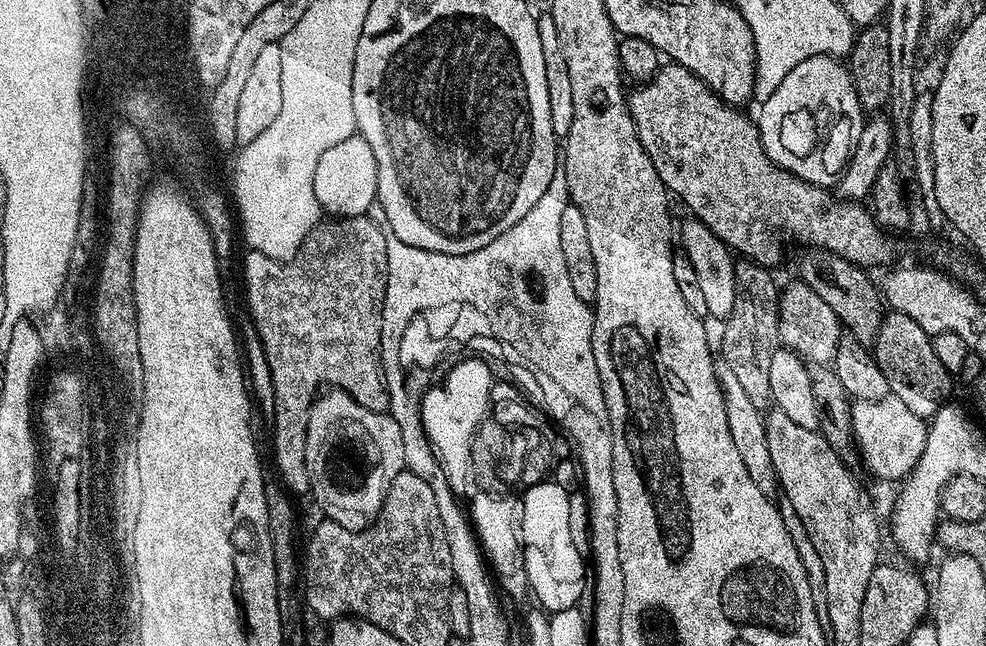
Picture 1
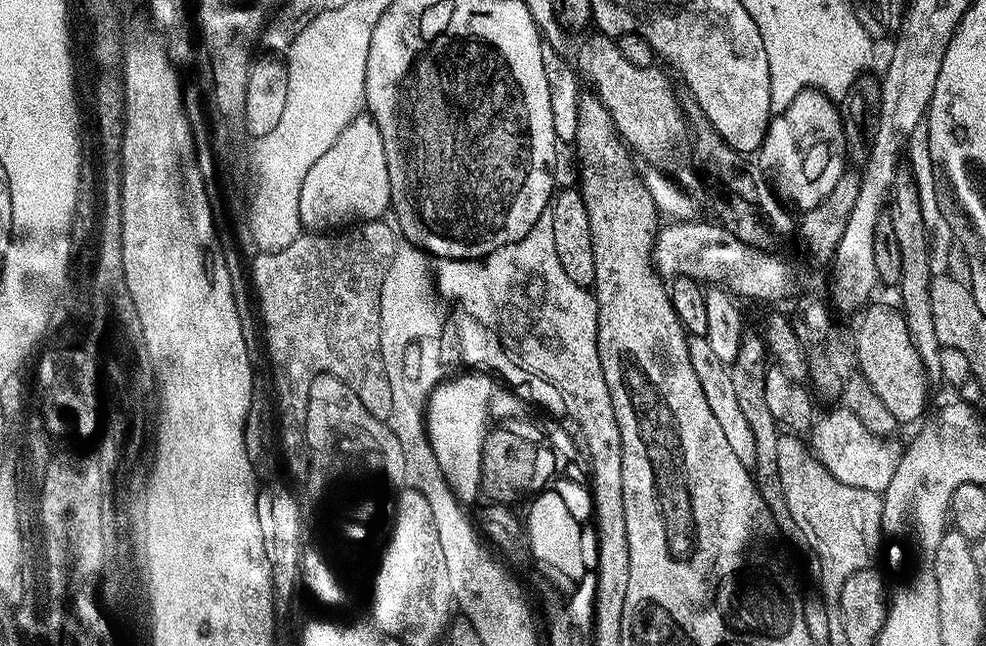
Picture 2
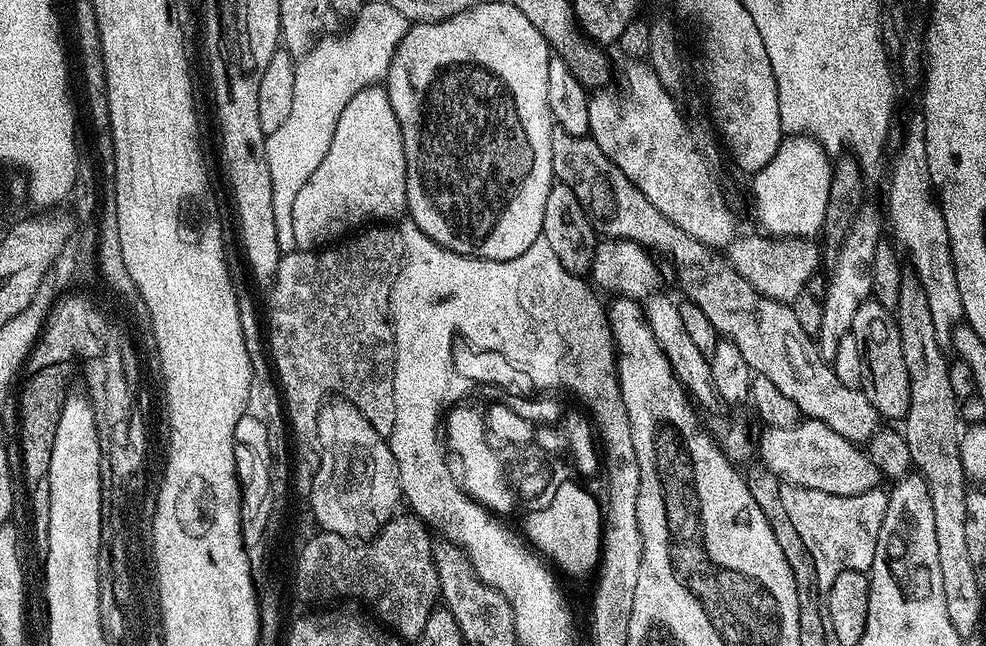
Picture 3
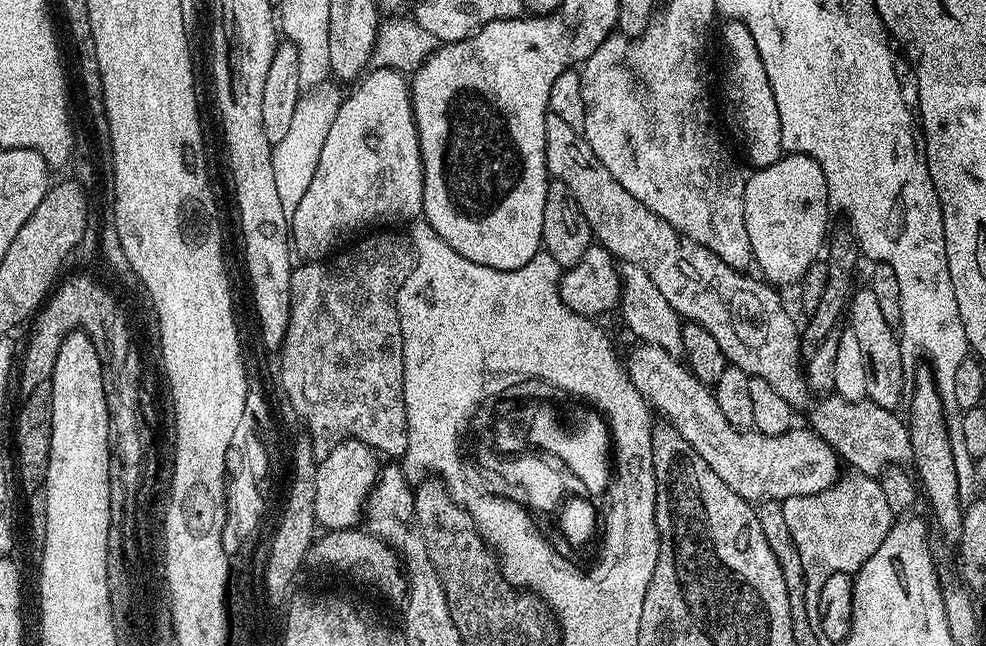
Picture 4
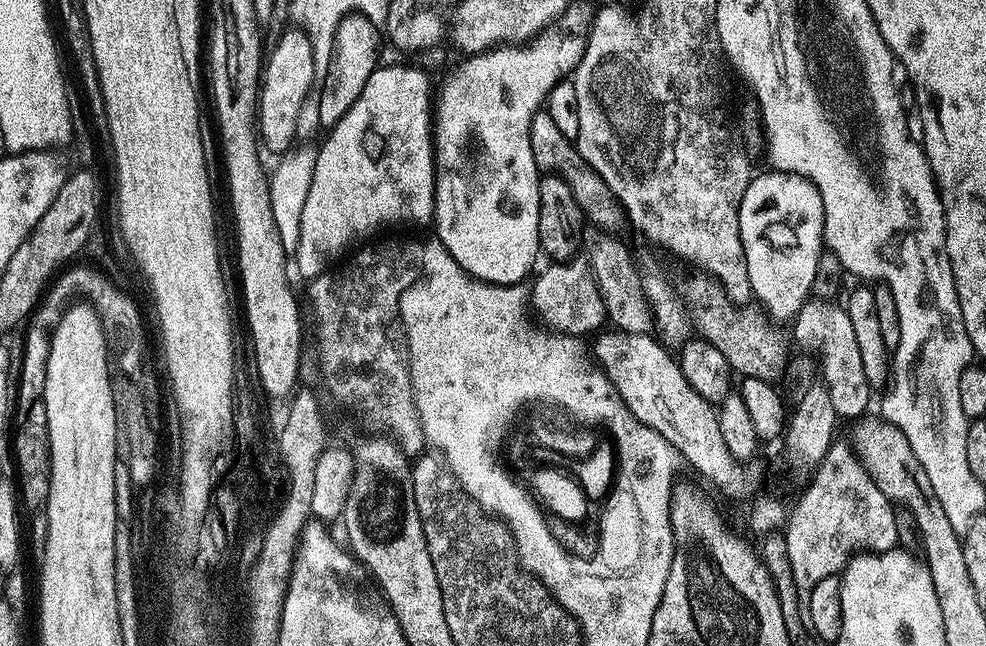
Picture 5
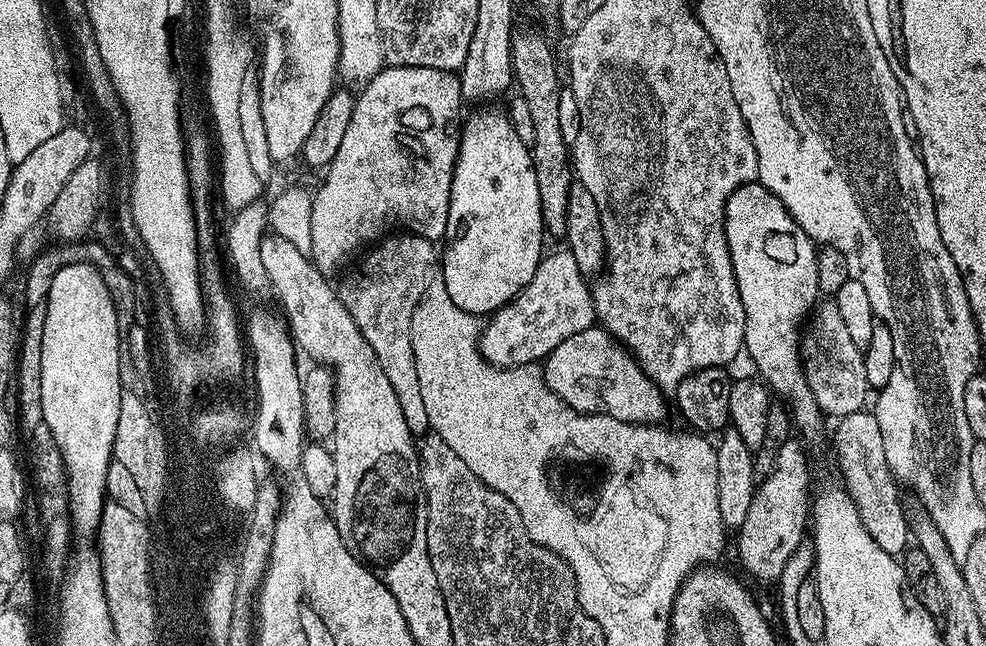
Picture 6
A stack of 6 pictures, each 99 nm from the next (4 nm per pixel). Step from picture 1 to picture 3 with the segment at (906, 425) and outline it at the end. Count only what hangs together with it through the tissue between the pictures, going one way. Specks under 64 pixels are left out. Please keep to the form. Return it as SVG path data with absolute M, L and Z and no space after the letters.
M803 419L794 427L767 427L758 442L765 469L785 483L840 497L865 496L881 485L880 471L859 445L834 434L824 422Z

